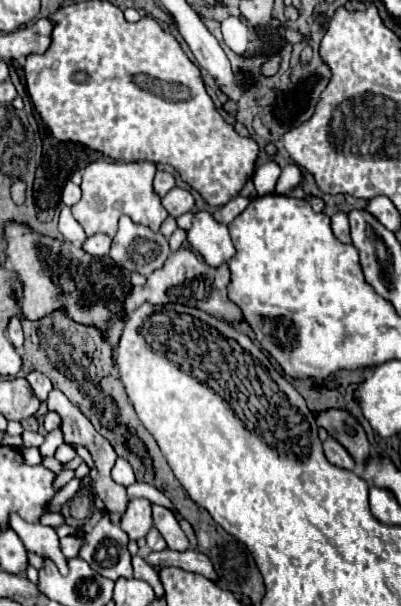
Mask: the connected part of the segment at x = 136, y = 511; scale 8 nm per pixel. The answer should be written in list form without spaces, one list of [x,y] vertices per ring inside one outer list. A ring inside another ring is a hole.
[[[129,500],[129,506],[125,514],[121,516],[121,528],[127,532],[129,540],[143,538],[151,526],[153,526],[151,502],[149,500]]]

